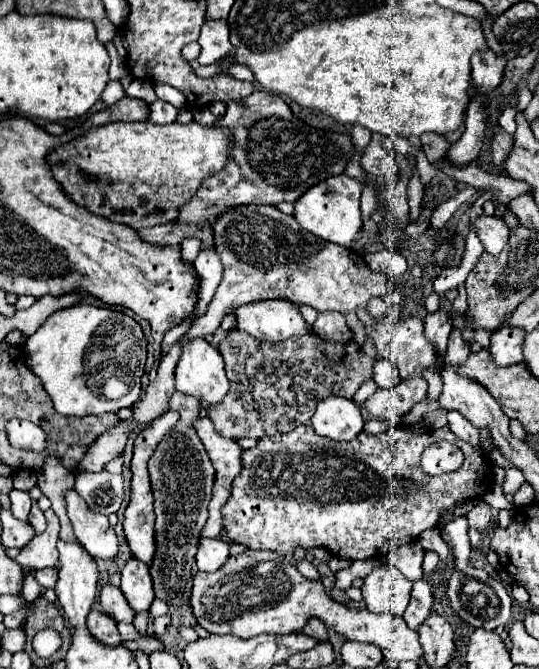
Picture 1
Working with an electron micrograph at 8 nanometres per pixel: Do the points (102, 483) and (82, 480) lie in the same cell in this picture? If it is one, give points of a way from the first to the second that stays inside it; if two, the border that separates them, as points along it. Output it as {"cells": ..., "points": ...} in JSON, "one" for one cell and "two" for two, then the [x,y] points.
{"cells":"one","points":[[92,484]]}

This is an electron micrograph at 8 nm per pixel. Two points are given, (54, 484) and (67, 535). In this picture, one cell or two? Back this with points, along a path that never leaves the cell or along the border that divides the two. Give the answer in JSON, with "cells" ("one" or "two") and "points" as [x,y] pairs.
{"cells":"one","points":[[61,510]]}

